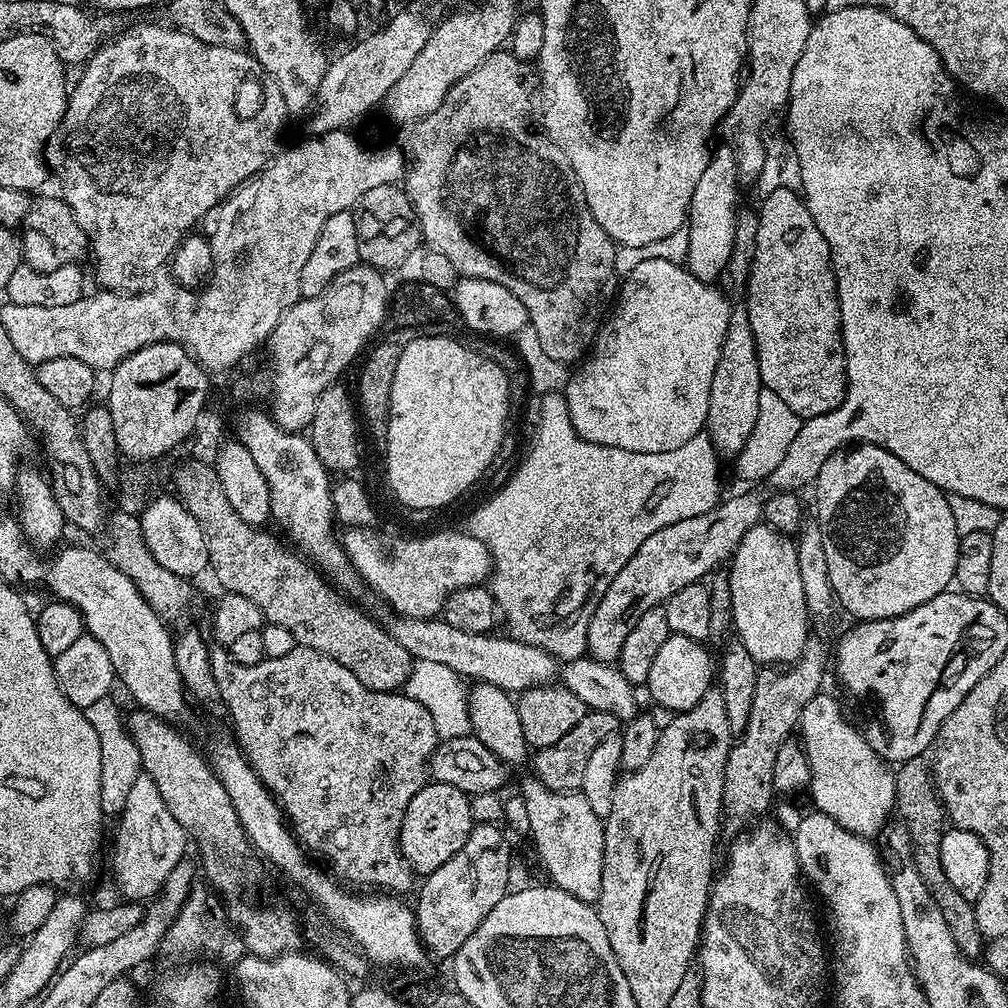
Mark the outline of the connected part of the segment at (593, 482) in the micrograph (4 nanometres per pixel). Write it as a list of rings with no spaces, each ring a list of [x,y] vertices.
[[[546,392],[539,397],[540,400],[540,425],[536,428],[536,437],[532,440],[532,449],[524,456],[524,461],[512,472],[512,477],[485,502],[481,508],[472,512],[466,524],[467,531],[474,538],[478,538],[488,548],[492,555],[492,571],[490,573],[490,591],[496,600],[497,609],[508,615],[507,635],[514,640],[520,640],[523,644],[538,646],[555,656],[557,661],[567,662],[581,659],[588,650],[588,620],[592,617],[592,611],[598,606],[602,594],[614,582],[618,570],[634,558],[634,550],[650,538],[650,534],[662,530],[662,526],[670,526],[674,522],[682,522],[682,518],[698,518],[698,514],[706,514],[716,507],[722,499],[720,493],[720,463],[716,447],[712,444],[712,437],[701,434],[690,438],[686,446],[678,446],[678,450],[670,450],[662,454],[638,454],[634,450],[622,450],[614,446],[602,446],[589,440],[583,440],[574,430],[570,422],[570,410],[568,401],[560,392]]]

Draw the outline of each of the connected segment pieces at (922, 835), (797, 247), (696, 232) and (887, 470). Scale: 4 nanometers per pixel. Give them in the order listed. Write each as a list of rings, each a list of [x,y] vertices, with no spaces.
[[[915,756],[913,760],[905,760],[895,769],[896,800],[895,811],[900,816],[912,839],[911,863],[918,870],[926,890],[930,890],[930,898],[934,898],[938,910],[942,910],[942,918],[946,918],[946,926],[950,926],[950,934],[954,942],[958,942],[958,950],[969,958],[976,958],[983,953],[986,938],[982,930],[978,930],[976,905],[973,901],[962,898],[954,885],[946,878],[942,870],[942,834],[946,831],[944,806],[936,794],[936,786],[929,761],[924,756]]]
[[[774,190],[759,205],[760,225],[756,235],[756,253],[752,273],[748,275],[748,317],[754,334],[760,383],[768,388],[794,414],[801,418],[826,414],[844,400],[848,371],[844,365],[844,339],[840,329],[840,303],[836,293],[836,275],[832,269],[832,247],[822,238],[808,205],[799,191]]]
[[[720,146],[717,152],[713,151],[706,162],[706,170],[702,170],[702,178],[698,178],[698,186],[694,186],[694,198],[690,198],[688,207],[688,259],[686,267],[689,272],[695,274],[700,280],[716,282],[724,275],[724,267],[730,262],[730,254],[734,246],[734,226],[736,225],[736,184],[738,185],[738,173],[736,171],[736,159],[732,149]]]
[[[858,444],[840,449],[830,458],[826,458],[822,470],[818,474],[814,485],[816,491],[815,515],[822,526],[822,534],[826,542],[826,562],[830,566],[830,584],[834,586],[836,603],[841,609],[845,608],[850,615],[856,616],[857,621],[881,620],[882,618],[898,618],[918,606],[922,602],[930,602],[934,598],[932,593],[932,491],[936,489],[934,482],[926,482],[922,474],[910,470],[902,458],[890,454],[890,450],[879,448],[876,444]]]

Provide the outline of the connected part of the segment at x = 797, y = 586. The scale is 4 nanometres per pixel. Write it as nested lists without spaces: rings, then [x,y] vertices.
[[[767,522],[755,524],[732,555],[727,569],[732,603],[732,628],[760,666],[791,666],[810,638],[806,594],[798,570],[796,542]]]

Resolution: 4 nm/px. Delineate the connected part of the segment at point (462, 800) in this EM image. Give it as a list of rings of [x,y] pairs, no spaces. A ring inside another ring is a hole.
[[[429,782],[425,784],[410,802],[400,827],[400,852],[404,861],[412,867],[413,873],[421,877],[430,875],[442,862],[450,862],[458,850],[470,838],[474,823],[472,801],[467,792],[458,790],[458,786]]]

